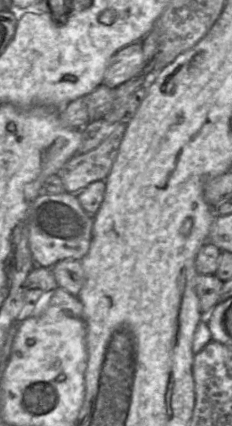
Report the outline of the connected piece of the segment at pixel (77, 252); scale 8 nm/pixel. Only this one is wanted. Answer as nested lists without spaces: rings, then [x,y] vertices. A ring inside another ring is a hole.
[[[41,194],[32,203],[28,216],[29,247],[36,265],[52,268],[62,260],[80,260],[89,250],[93,216],[81,206],[77,194]]]

